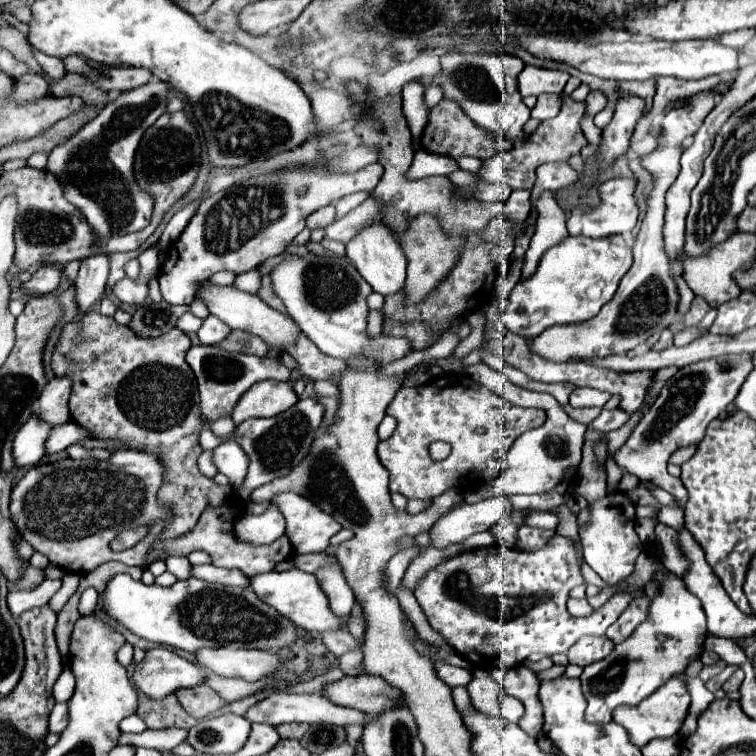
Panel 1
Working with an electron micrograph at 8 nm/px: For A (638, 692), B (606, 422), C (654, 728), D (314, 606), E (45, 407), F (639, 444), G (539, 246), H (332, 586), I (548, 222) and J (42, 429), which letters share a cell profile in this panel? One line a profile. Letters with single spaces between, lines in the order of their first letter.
A
B
C
D
E
F
G I
H
J

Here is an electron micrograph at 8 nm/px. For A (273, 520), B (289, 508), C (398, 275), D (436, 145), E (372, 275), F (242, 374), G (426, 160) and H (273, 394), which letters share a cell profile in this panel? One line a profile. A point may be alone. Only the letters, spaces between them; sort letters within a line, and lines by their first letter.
A
B
C E
D
F
G
H

